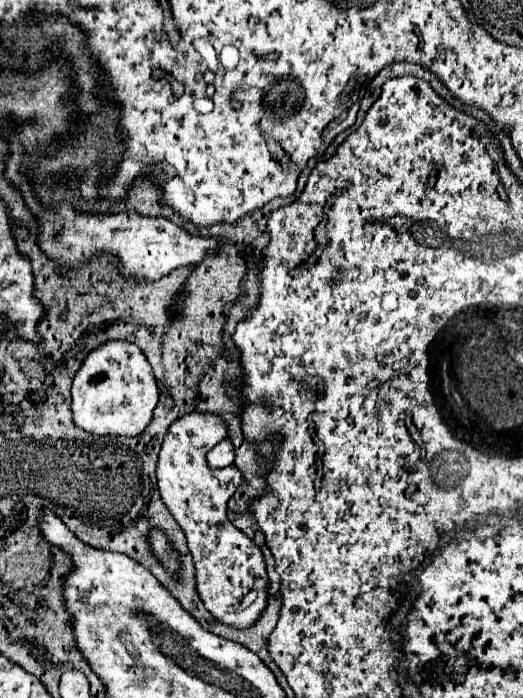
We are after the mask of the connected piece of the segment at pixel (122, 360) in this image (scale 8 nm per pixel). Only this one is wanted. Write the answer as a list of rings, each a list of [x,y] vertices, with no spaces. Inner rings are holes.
[[[108,339],[94,347],[72,383],[72,419],[74,425],[90,435],[102,437],[138,437],[152,421],[160,389],[150,363],[138,345],[122,339]]]

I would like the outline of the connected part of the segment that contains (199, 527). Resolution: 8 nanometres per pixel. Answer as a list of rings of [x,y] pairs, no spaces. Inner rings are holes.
[[[190,413],[180,417],[168,431],[158,457],[156,477],[162,501],[184,529],[196,567],[196,589],[206,609],[216,619],[232,627],[248,627],[258,619],[268,599],[268,575],[260,549],[226,517],[226,505],[244,481],[234,465],[212,469],[206,453],[226,439],[226,425],[220,417]],[[256,581],[266,581],[260,591],[250,595]]]

